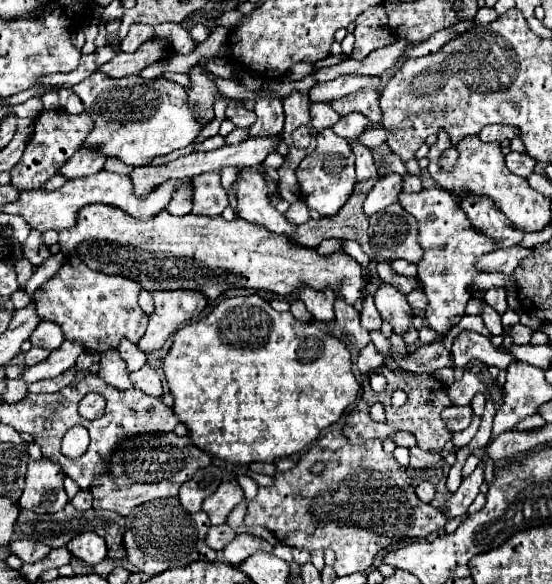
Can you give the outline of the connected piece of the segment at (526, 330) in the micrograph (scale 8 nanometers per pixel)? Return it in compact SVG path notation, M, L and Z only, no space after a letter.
M516 323L516 325L512 325L512 327L508 329L508 335L512 337L514 343L528 343L530 337L532 337L532 333L534 333L534 331L532 331L530 327L522 325L522 323Z

